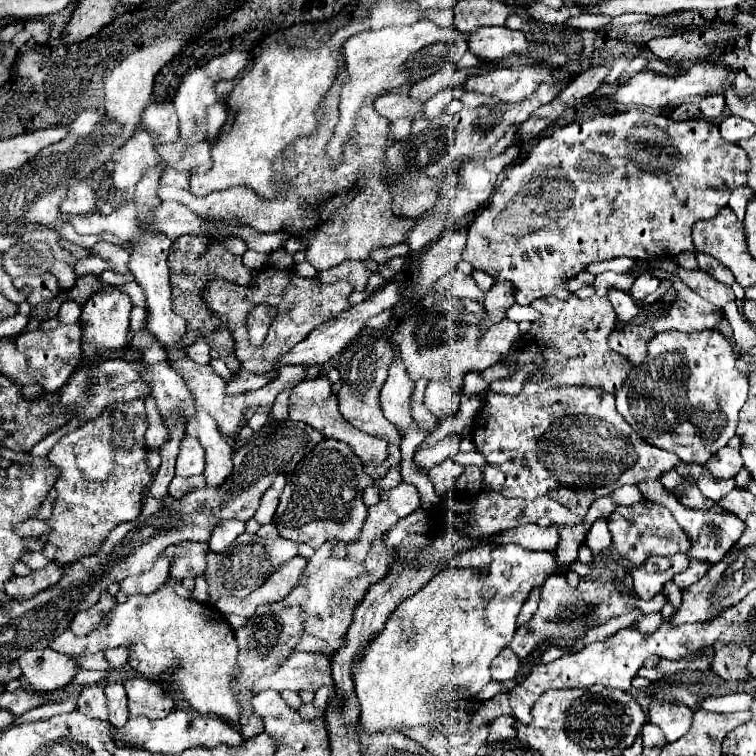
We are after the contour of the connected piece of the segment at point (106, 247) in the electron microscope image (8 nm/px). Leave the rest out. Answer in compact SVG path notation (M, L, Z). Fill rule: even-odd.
M98 241L92 249L92 255L98 255L106 261L110 261L114 265L114 271L116 273L128 273L128 259L130 259L130 253L110 241Z

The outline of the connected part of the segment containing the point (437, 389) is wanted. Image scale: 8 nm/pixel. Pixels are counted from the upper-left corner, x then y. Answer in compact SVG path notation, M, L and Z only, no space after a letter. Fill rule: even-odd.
M432 381L426 387L426 397L424 397L424 405L428 407L428 411L444 421L448 417L454 417L458 413L458 405L460 405L460 393L456 393L450 383L446 381Z

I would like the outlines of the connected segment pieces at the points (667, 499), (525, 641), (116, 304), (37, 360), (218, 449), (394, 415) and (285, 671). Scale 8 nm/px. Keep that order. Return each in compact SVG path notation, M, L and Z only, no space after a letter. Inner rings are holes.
M646 481L638 487L650 501L660 503L662 507L670 509L674 519L678 521L680 527L684 527L684 531L688 531L688 539L692 539L692 551L686 551L686 557L690 561L708 561L708 563L718 563L736 543L736 539L740 539L742 531L744 531L744 523L734 515L734 513L726 513L720 507L712 507L708 511L696 511L696 509L688 509L682 503L676 501L676 497L668 495L668 491L662 487L660 481Z
M552 575L552 577L548 577L546 585L540 591L540 605L538 605L536 615L526 625L516 629L516 635L514 635L512 643L510 643L510 649L520 659L524 659L524 655L528 655L528 651L532 651L532 647L536 647L536 643L544 643L544 639L552 639L554 647L570 651L574 647L576 639L584 639L584 633L586 633L585 624L590 621L589 612L586 608L584 610L584 603L582 603L582 599L578 599L576 589L570 587L564 577ZM568 617L575 618L566 621Z
M106 287L102 291L96 291L86 305L82 307L82 315L80 315L80 325L82 325L82 351L84 351L84 359L92 361L96 357L100 357L106 351L114 351L114 349L122 349L128 345L128 319L130 319L130 297L126 293L122 293L118 287Z
M58 325L52 331L26 331L16 339L16 347L24 351L30 371L46 391L58 391L80 365L80 325Z
M196 405L194 417L188 421L188 435L194 435L206 451L206 485L220 487L232 473L232 447L220 435L214 417Z
M396 357L396 361L390 365L388 379L384 381L384 387L380 393L380 403L382 403L384 417L388 421L392 421L392 425L396 427L400 437L408 429L416 429L416 423L410 415L412 391L414 391L414 381L410 381L404 363L400 361L400 357Z
M292 653L278 669L278 673L266 675L256 681L254 691L318 691L322 685L332 687L330 657L316 653Z

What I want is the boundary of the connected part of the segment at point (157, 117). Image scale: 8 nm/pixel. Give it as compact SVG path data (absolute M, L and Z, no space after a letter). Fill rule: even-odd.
M150 103L142 115L142 125L152 131L158 141L156 143L174 143L180 135L178 117L172 103Z

